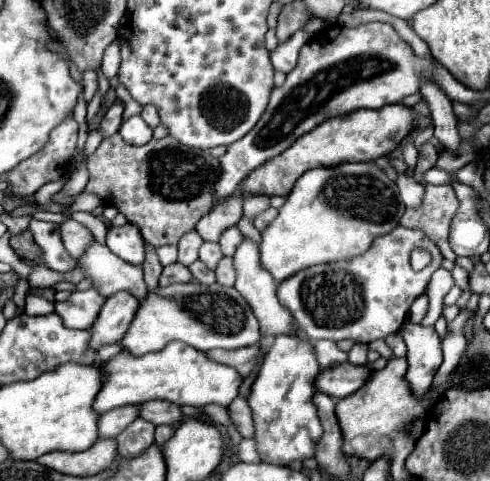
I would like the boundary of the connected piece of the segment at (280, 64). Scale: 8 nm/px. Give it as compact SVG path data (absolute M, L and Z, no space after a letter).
M297 31L289 41L281 43L273 53L271 53L271 61L273 61L273 67L281 73L289 73L295 65L297 65L297 59L299 59L299 51L301 47L309 41L309 33L305 31Z

